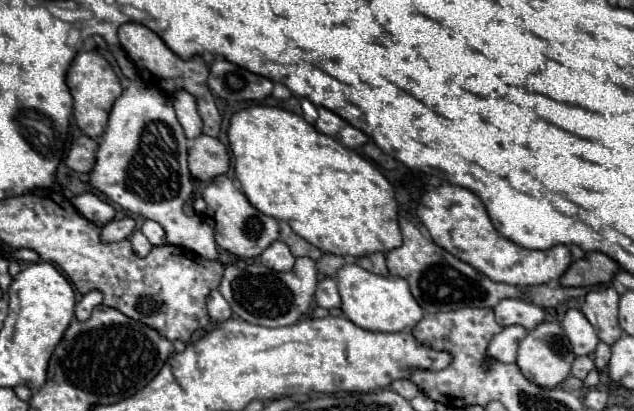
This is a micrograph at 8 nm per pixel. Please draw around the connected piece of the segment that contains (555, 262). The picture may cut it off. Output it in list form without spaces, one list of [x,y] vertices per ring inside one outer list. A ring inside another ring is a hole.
[[[461,188],[461,260],[473,264],[479,272],[493,282],[513,286],[535,286],[557,280],[571,264],[571,252],[566,245],[557,245],[549,250],[527,250],[511,240],[503,238],[491,224],[483,202],[467,188]]]

